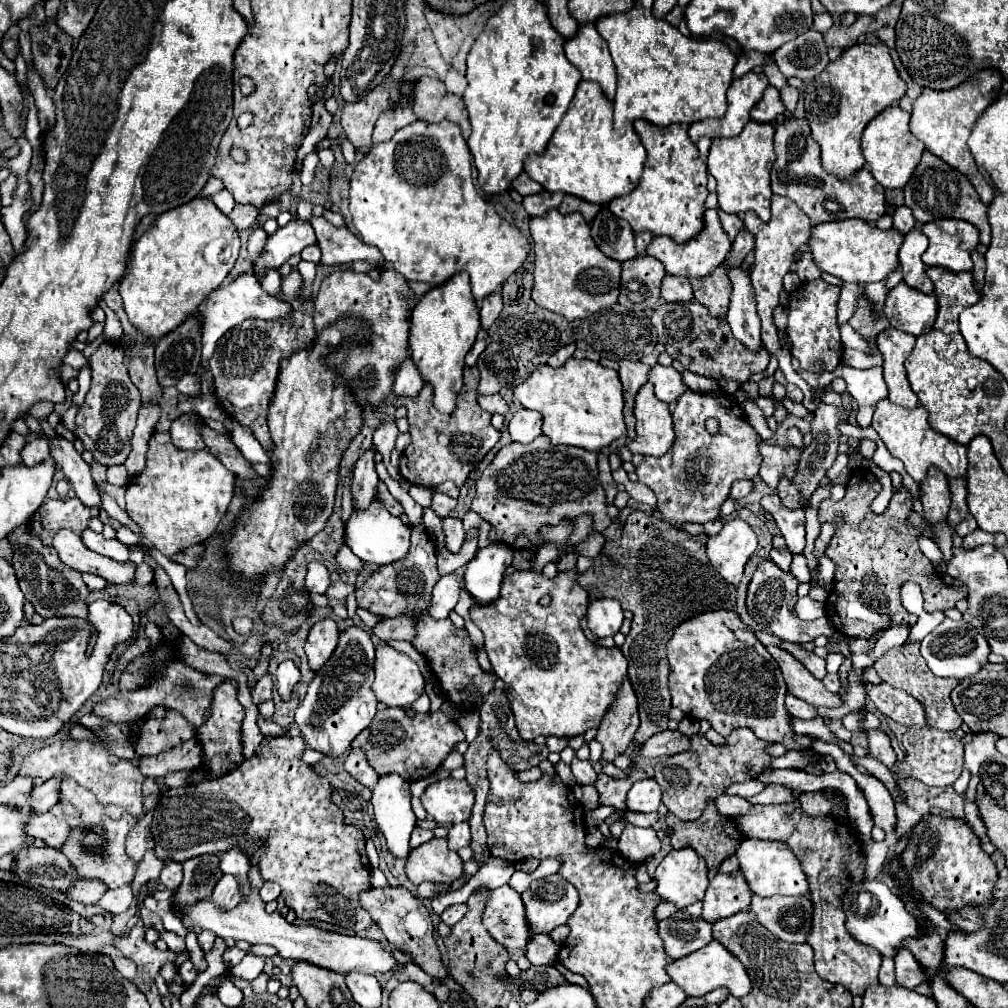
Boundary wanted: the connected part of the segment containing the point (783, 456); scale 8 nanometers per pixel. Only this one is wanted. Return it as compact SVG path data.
M807 433L803 436L804 445L801 448L791 449L791 446L781 447L780 445L768 445L762 441L759 445L762 453L762 465L760 465L760 477L762 481L770 487L776 489L782 477L788 477L790 481L796 477L800 453L807 448L813 440L812 434Z

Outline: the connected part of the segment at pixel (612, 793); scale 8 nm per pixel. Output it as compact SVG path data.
M642 769L632 771L624 779L612 779L612 777L604 775L604 773L600 773L598 781L594 783L598 793L600 793L600 803L602 805L612 805L616 809L624 809L624 797L626 797L628 789L640 779L648 779L648 773L642 771Z

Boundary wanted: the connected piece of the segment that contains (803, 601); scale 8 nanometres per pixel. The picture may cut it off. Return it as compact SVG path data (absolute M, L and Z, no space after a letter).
M800 597L798 603L796 603L796 613L804 621L814 621L818 617L824 617L826 609L824 609L824 603L818 603L810 597Z

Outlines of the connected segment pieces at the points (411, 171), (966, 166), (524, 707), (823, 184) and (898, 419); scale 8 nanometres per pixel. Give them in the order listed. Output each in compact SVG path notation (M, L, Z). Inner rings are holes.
M416 121L412 125L406 125L402 129L398 129L394 133L394 137L386 143L380 143L376 145L368 155L364 155L364 159L356 165L352 177L350 177L350 213L352 213L352 219L354 219L354 227L358 229L362 241L366 245L372 245L372 247L378 247L380 253L384 255L386 261L392 263L394 271L398 271L402 277L410 279L410 281L426 281L430 283L432 287L444 283L446 279L450 279L452 275L456 275L458 271L466 271L470 275L470 283L472 283L472 295L476 301L484 299L486 295L490 293L496 293L502 289L502 283L506 281L506 277L510 277L528 257L528 251L530 251L530 243L528 239L520 233L520 229L506 221L504 217L500 217L496 213L496 209L492 207L492 203L488 203L486 199L482 199L472 183L472 155L466 147L466 141L462 139L460 135L460 127L456 127L456 123L450 123L450 121L442 121L442 123L426 123L426 121Z
M984 69L984 71L978 71L972 79L964 81L960 87L954 87L952 91L932 91L926 87L922 91L922 95L912 103L912 113L910 113L912 135L916 139L920 139L926 145L926 149L932 151L936 157L944 159L948 165L962 171L970 179L970 183L976 187L984 205L988 205L992 201L994 189L980 175L980 171L972 159L972 153L968 151L966 139L968 139L970 127L976 123L980 111L984 111L992 103L992 99L998 97L1000 85L1002 85L1002 75L996 69Z
M576 569L562 571L554 579L546 579L536 571L514 571L504 577L500 597L494 603L476 603L470 607L470 619L484 633L484 649L492 663L492 673L506 683L506 697L510 701L518 733L526 741L532 741L538 735L574 737L590 727L598 727L622 685L628 661L618 647L596 647L584 637L580 619L586 615L586 607L588 593L578 585ZM544 595L552 597L548 607L540 605Z
M786 119L776 123L774 133L776 161L770 173L770 187L776 195L792 199L810 219L810 223L840 221L848 217L858 217L862 221L876 221L886 213L884 187L876 183L870 171L860 169L852 179L838 179L832 173L826 173L820 165L820 147L810 137L810 127L806 119Z
M882 399L882 403L876 405L874 417L872 417L872 427L884 441L890 455L904 463L908 475L914 481L920 483L926 477L928 467L932 467L932 465L942 469L944 475L948 475L948 477L966 477L966 467L968 467L966 447L950 441L948 437L944 437L936 429L932 429L928 423L928 411L922 405L918 405L916 409L906 409L906 407L894 405L890 399Z

